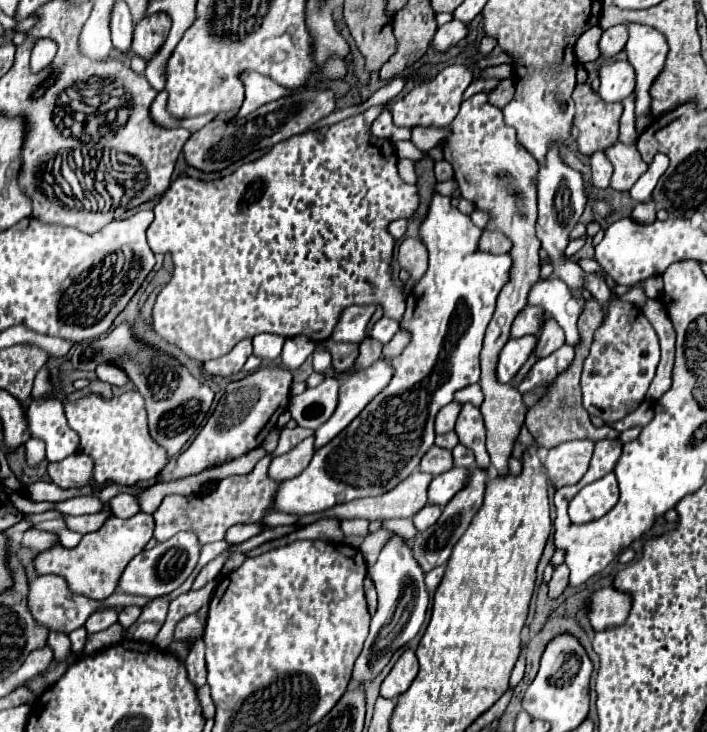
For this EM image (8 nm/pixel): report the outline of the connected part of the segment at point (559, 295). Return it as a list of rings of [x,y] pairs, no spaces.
[[[546,279],[538,281],[528,295],[530,305],[540,305],[552,315],[566,333],[566,343],[576,347],[580,343],[580,333],[577,329],[577,320],[585,307],[584,298],[580,297],[581,307],[574,306],[574,295],[560,279]]]

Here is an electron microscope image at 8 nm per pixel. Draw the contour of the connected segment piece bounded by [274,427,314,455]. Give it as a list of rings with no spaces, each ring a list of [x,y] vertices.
[[[304,427],[282,429],[282,433],[280,433],[280,443],[278,443],[274,455],[284,455],[284,453],[288,453],[292,447],[296,447],[300,441],[304,441],[304,439],[310,437],[310,435],[314,435],[314,431],[304,429]]]

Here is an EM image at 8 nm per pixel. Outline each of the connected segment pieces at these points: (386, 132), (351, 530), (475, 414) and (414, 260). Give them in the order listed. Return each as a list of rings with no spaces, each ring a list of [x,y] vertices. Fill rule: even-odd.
[[[382,111],[375,122],[371,125],[372,135],[379,138],[390,139],[390,141],[402,141],[402,139],[410,139],[410,129],[408,127],[396,127],[392,123],[392,115],[390,111]]]
[[[340,519],[340,529],[344,535],[364,535],[368,531],[368,521],[366,519]]]
[[[472,403],[462,405],[460,417],[456,421],[456,435],[462,445],[466,445],[474,451],[477,467],[488,469],[491,462],[488,451],[484,447],[486,427],[484,427],[484,419],[482,419],[480,409],[474,407]]]
[[[404,239],[400,245],[398,261],[400,267],[406,269],[410,275],[409,280],[404,284],[404,292],[409,295],[428,267],[428,255],[424,243],[420,239]]]

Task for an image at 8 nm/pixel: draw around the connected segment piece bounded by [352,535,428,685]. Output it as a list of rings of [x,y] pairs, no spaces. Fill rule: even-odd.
[[[392,535],[392,539],[380,551],[378,561],[368,567],[368,577],[374,581],[378,591],[378,611],[372,617],[370,635],[352,671],[352,683],[358,685],[368,685],[370,681],[374,681],[374,677],[388,665],[394,651],[416,637],[416,633],[424,623],[424,615],[428,607],[424,573],[418,567],[418,563],[414,563],[410,555],[410,547],[404,545],[398,535]]]

